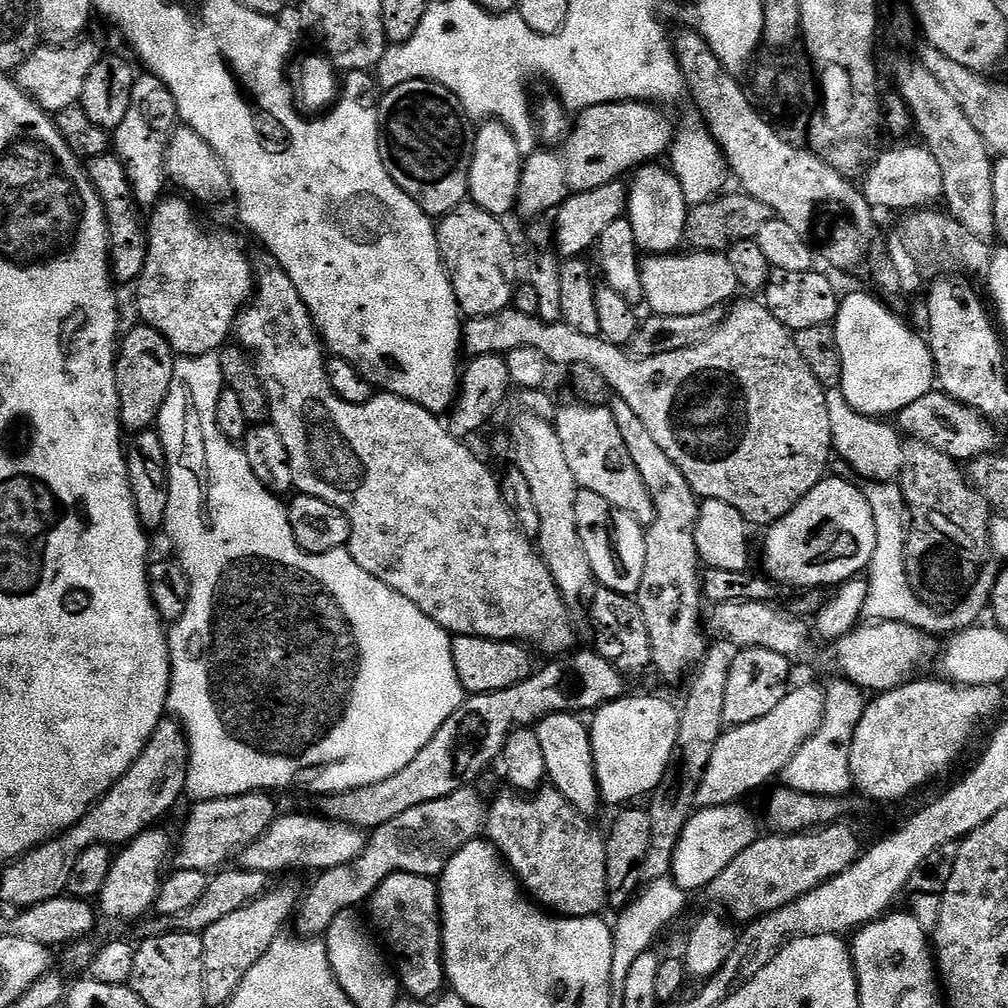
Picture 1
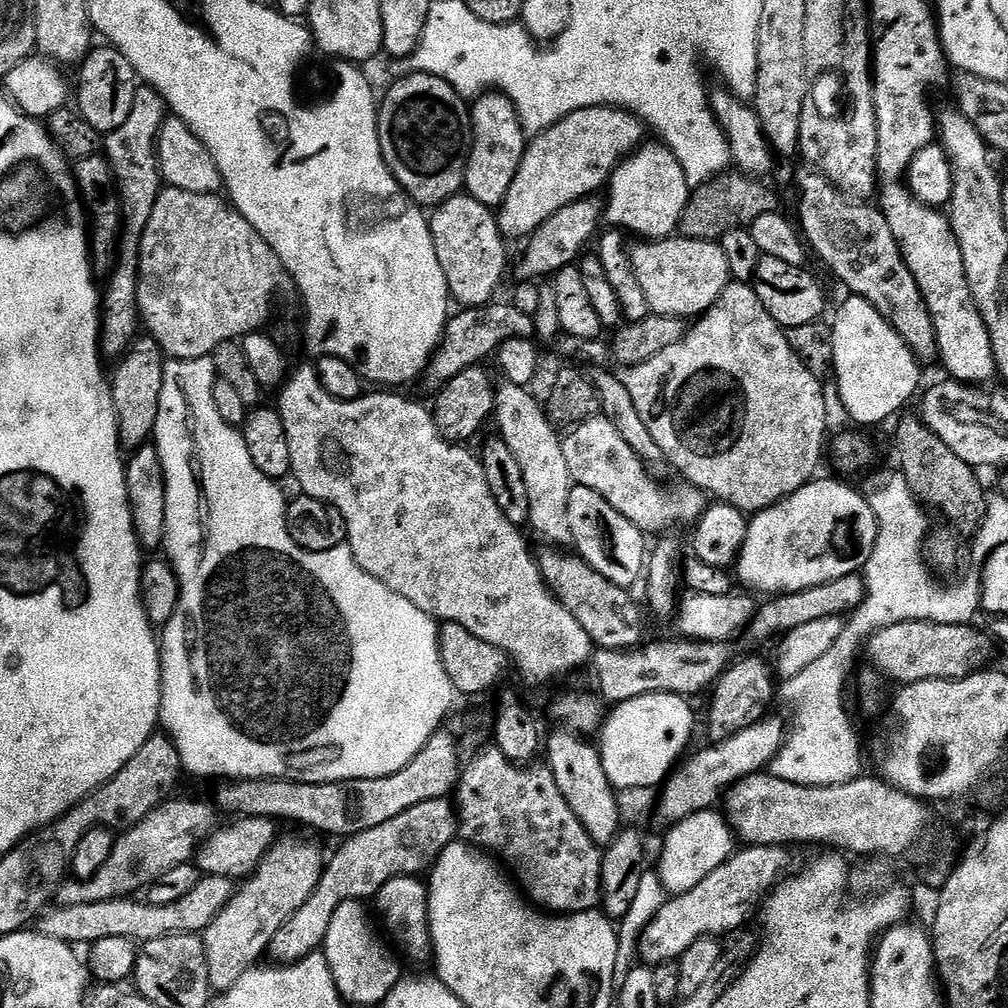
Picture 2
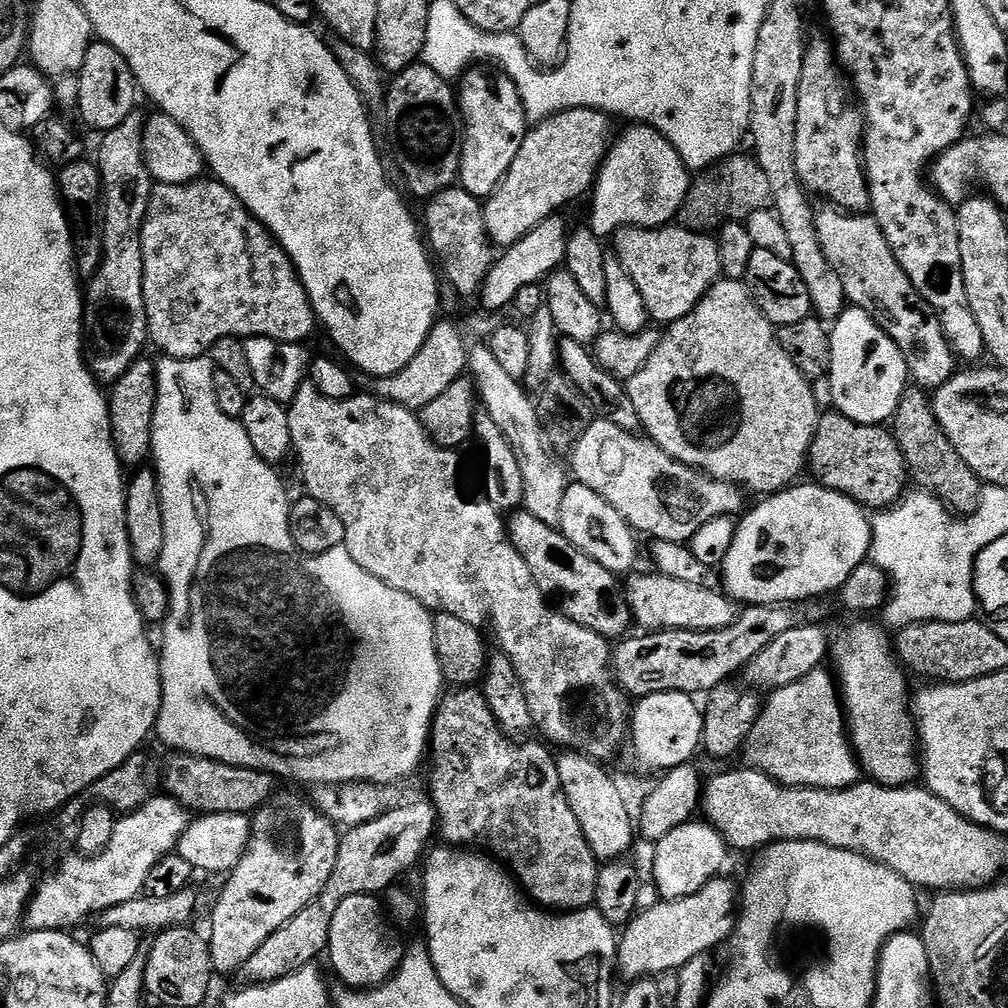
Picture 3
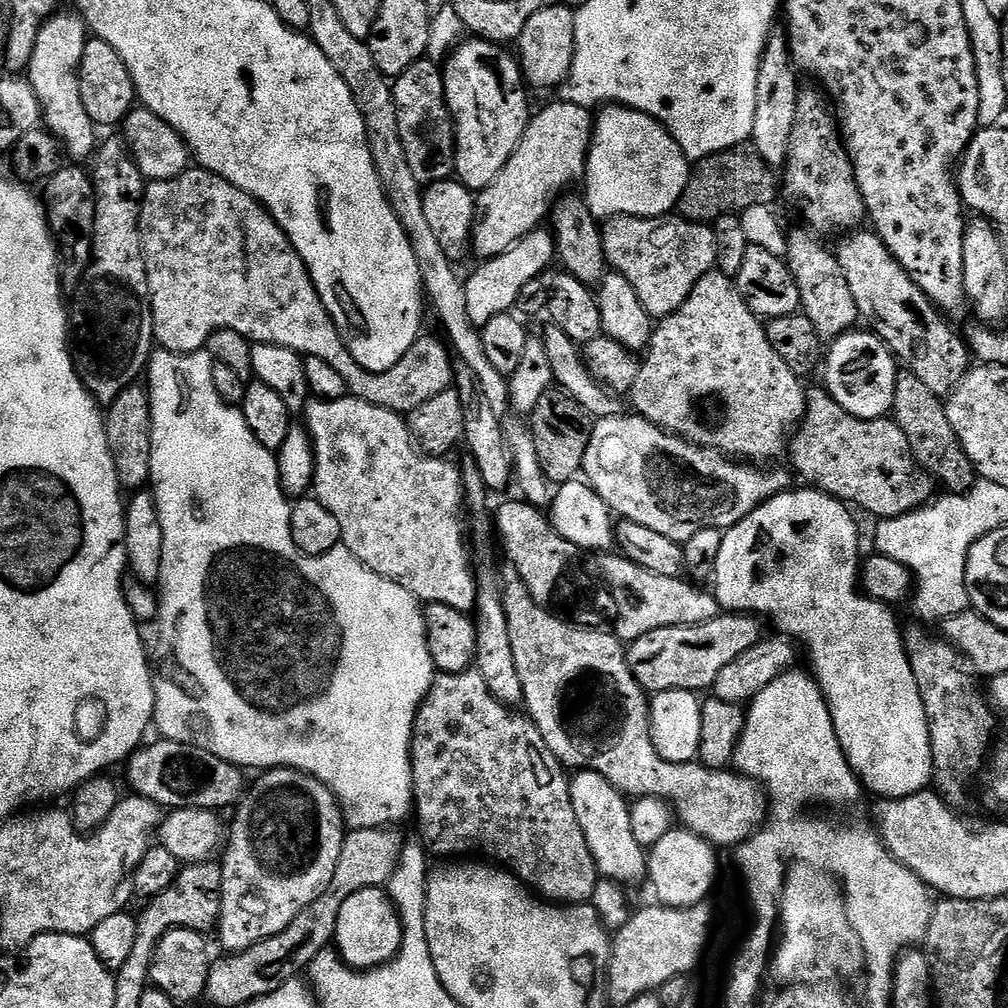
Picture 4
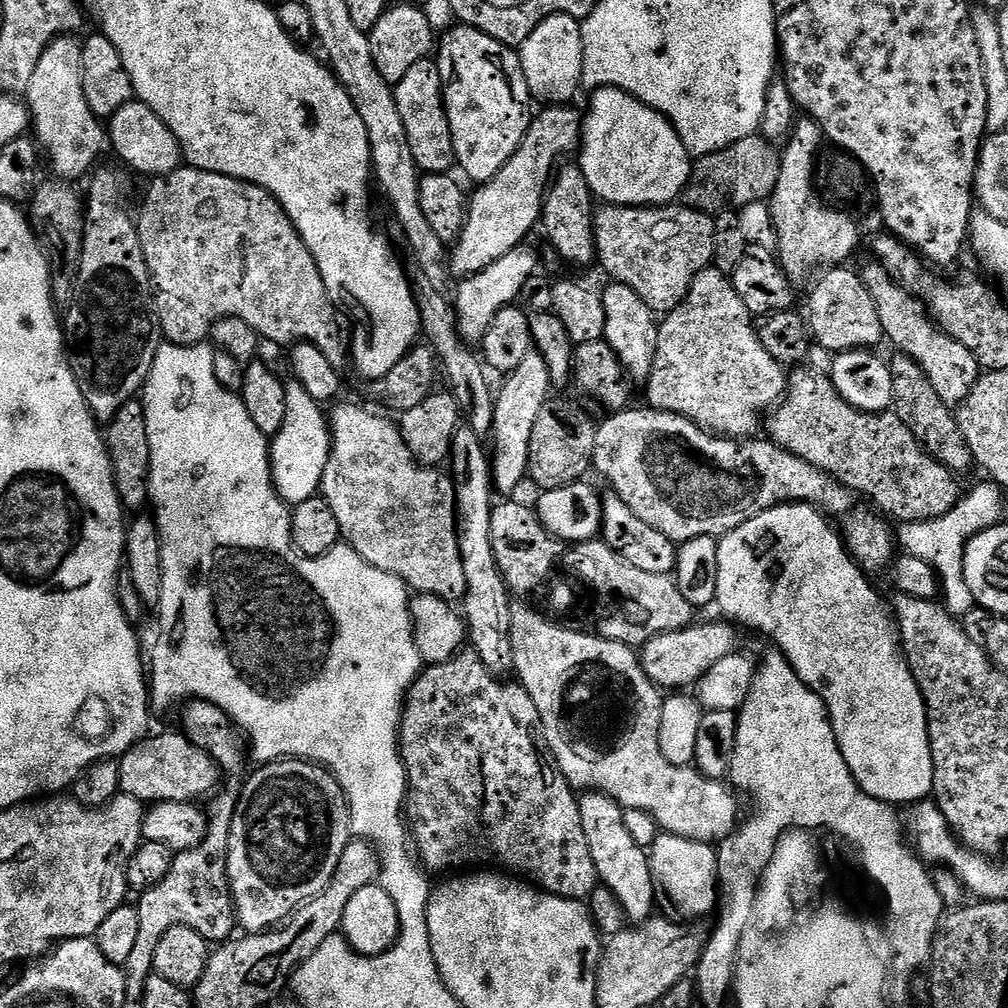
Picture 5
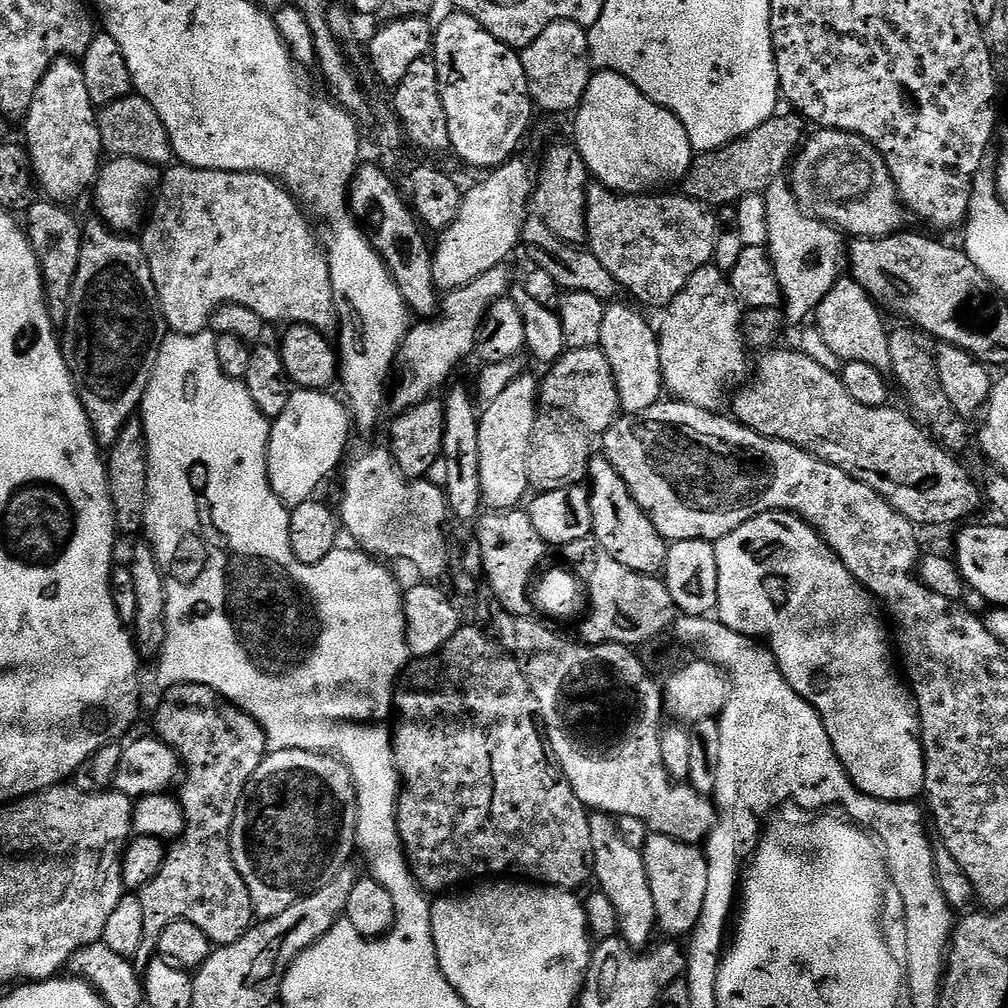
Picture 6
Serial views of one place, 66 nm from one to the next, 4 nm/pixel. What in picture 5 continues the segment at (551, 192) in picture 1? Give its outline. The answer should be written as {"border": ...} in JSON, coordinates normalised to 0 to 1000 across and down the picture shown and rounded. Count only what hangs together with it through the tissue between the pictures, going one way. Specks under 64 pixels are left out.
{"border":[[[544,105],[536,110],[529,114],[528,124],[506,161],[502,161],[502,165],[498,165],[488,179],[475,184],[472,191],[467,191],[462,224],[456,237],[446,246],[449,275],[474,272],[523,239],[520,237],[527,232],[528,225],[537,221],[540,195],[549,178],[550,168],[557,162],[555,159],[576,146],[579,134],[576,112],[571,112],[567,105]]]}

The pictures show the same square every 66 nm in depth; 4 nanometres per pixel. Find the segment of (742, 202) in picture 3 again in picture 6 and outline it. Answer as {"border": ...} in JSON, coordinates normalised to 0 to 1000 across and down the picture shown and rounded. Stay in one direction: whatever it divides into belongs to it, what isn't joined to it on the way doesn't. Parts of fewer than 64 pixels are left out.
{"border":[[[771,113],[744,133],[712,149],[693,152],[688,158],[685,169],[679,174],[678,193],[713,208],[719,204],[729,204],[741,194],[757,192],[769,179],[775,178],[783,170],[795,146],[795,120],[789,114],[786,115]]]}

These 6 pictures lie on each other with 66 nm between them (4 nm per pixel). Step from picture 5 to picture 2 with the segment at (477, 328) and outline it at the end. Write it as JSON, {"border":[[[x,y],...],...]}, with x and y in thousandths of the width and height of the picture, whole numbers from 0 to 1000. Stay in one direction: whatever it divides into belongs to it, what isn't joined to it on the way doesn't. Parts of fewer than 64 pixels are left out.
{"border":[[[580,196],[565,204],[558,204],[554,212],[538,220],[538,224],[523,239],[524,247],[521,248],[520,259],[516,262],[516,270],[520,273],[517,275],[536,276],[532,274],[541,274],[541,276],[547,276],[554,268],[571,262],[580,253],[579,245],[583,241],[586,243],[592,237],[599,218],[600,199],[591,197],[595,196]]]}

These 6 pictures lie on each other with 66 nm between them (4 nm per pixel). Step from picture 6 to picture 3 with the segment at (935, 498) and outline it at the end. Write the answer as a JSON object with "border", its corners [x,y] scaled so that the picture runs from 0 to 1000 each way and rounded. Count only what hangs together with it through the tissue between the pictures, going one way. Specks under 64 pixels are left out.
{"border":[[[821,408],[814,412],[810,434],[802,447],[801,467],[804,472],[806,468],[805,475],[817,484],[843,493],[858,506],[885,503],[903,480],[901,463],[888,432],[880,424],[852,421],[834,409]]]}

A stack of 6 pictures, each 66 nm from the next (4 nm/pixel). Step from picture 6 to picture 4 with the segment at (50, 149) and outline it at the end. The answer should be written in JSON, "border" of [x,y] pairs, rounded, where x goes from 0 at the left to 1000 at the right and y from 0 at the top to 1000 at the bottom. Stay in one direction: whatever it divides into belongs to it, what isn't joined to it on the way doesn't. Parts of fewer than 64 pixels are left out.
{"border":[[[68,12],[57,13],[45,21],[38,36],[35,52],[26,68],[26,78],[36,96],[40,98],[43,126],[63,142],[63,150],[70,158],[71,155],[75,158],[72,160],[83,161],[97,146],[97,138],[95,139],[97,124],[91,120],[81,101],[79,84],[81,50],[85,50],[85,42],[89,36],[82,16]]]}

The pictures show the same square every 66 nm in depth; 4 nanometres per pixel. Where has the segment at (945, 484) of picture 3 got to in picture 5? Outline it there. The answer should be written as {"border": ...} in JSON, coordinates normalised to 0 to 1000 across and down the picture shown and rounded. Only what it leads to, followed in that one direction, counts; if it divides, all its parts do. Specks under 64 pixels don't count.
{"border":[[[896,351],[886,352],[886,357],[883,357],[883,364],[885,366],[885,382],[887,383],[887,408],[890,413],[893,414],[895,419],[899,419],[899,423],[901,426],[913,437],[913,440],[915,443],[927,453],[931,458],[935,458],[935,462],[938,462],[941,466],[949,470],[955,470],[955,468],[960,468],[963,464],[966,464],[966,457],[964,455],[964,447],[962,446],[962,442],[958,438],[958,435],[954,431],[954,427],[952,426],[952,419],[949,413],[949,410],[945,408],[945,406],[940,405],[938,403],[938,399],[935,399],[935,395],[931,395],[931,390],[927,387],[927,383],[923,381],[923,375],[919,373],[917,368],[915,367],[915,363],[911,361],[911,359],[904,357],[901,353]]]}

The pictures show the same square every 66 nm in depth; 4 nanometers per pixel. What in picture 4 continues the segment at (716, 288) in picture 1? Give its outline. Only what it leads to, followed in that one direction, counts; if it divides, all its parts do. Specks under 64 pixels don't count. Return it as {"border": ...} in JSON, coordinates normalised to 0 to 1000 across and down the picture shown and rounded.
{"border":[[[674,212],[653,216],[611,214],[598,219],[597,229],[604,267],[617,272],[629,284],[637,304],[649,315],[669,312],[685,296],[694,277],[710,264],[706,225],[680,218]]]}

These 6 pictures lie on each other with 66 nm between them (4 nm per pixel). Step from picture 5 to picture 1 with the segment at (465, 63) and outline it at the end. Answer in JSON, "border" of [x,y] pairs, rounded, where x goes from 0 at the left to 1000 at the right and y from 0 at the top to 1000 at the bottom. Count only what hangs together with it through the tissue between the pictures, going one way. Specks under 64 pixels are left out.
{"border":[[[491,117],[477,122],[471,128],[470,134],[472,140],[464,178],[467,201],[482,208],[487,214],[500,216],[507,206],[509,209],[513,205],[516,197],[516,178],[520,172],[521,156],[514,149],[514,141],[510,141],[510,133]]]}

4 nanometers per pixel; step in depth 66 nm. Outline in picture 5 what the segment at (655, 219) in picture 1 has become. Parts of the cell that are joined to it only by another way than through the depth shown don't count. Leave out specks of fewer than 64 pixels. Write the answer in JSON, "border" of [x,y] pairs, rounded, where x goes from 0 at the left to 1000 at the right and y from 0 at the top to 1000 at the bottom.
{"border":[[[592,87],[586,95],[583,115],[581,111],[578,116],[579,134],[573,162],[577,173],[581,173],[581,181],[585,181],[588,195],[599,202],[630,206],[657,206],[661,202],[672,201],[683,184],[688,156],[681,149],[677,137],[666,121],[633,97],[621,93],[616,87]]]}

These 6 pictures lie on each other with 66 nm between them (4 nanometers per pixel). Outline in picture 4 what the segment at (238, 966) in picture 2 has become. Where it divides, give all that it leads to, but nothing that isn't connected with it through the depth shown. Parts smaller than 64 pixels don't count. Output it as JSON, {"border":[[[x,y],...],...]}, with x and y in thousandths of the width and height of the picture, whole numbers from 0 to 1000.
{"border":[[[268,762],[259,770],[262,771],[251,782],[249,779],[248,785],[239,793],[233,803],[233,806],[235,805],[234,814],[228,817],[228,834],[224,839],[224,846],[226,845],[226,847],[222,853],[220,852],[222,874],[218,884],[216,926],[218,925],[218,937],[223,940],[221,943],[226,946],[242,944],[248,938],[252,938],[272,927],[280,927],[280,923],[284,923],[288,919],[288,915],[292,915],[292,911],[296,911],[296,907],[300,907],[300,903],[307,901],[315,890],[321,888],[322,884],[329,880],[329,872],[335,863],[335,851],[339,851],[339,839],[343,828],[343,806],[338,795],[334,794],[333,787],[328,782],[323,781],[313,770],[308,770],[305,765],[296,762]]]}

